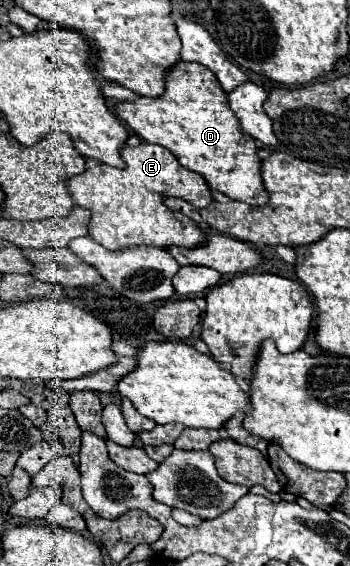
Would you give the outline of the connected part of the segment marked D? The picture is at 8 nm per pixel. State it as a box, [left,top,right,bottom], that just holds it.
[114,60,268,206]

